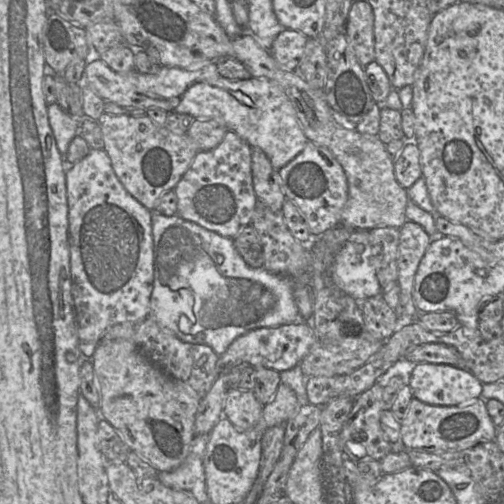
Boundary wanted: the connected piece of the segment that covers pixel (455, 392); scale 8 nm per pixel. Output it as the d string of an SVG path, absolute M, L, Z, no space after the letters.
M417 363L409 386L413 396L431 405L455 406L481 397L483 383L468 369L444 363Z

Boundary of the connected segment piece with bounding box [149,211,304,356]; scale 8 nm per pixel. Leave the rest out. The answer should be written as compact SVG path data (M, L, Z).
M152 211L152 236L154 243L154 283L150 297L149 316L167 331L186 343L204 344L212 348L217 355L222 355L238 337L247 332L264 327L274 327L304 321L294 298L294 281L283 275L274 274L263 268L249 267L234 246L233 239L223 237L213 231L207 230L202 226L185 220L179 215L165 216L159 212Z

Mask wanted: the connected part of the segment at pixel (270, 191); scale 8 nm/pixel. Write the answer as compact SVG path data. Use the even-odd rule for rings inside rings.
M252 148L251 172L257 199L272 211L282 212L286 200L282 180L267 155L258 148Z

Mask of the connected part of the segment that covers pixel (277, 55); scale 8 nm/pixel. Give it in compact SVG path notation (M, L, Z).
M284 29L273 41L270 53L281 67L297 71L308 39L300 31Z

